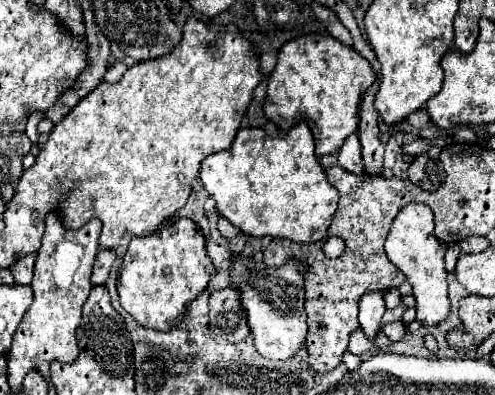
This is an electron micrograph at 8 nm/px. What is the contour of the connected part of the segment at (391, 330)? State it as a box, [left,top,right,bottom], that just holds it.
[383,322,405,342]

